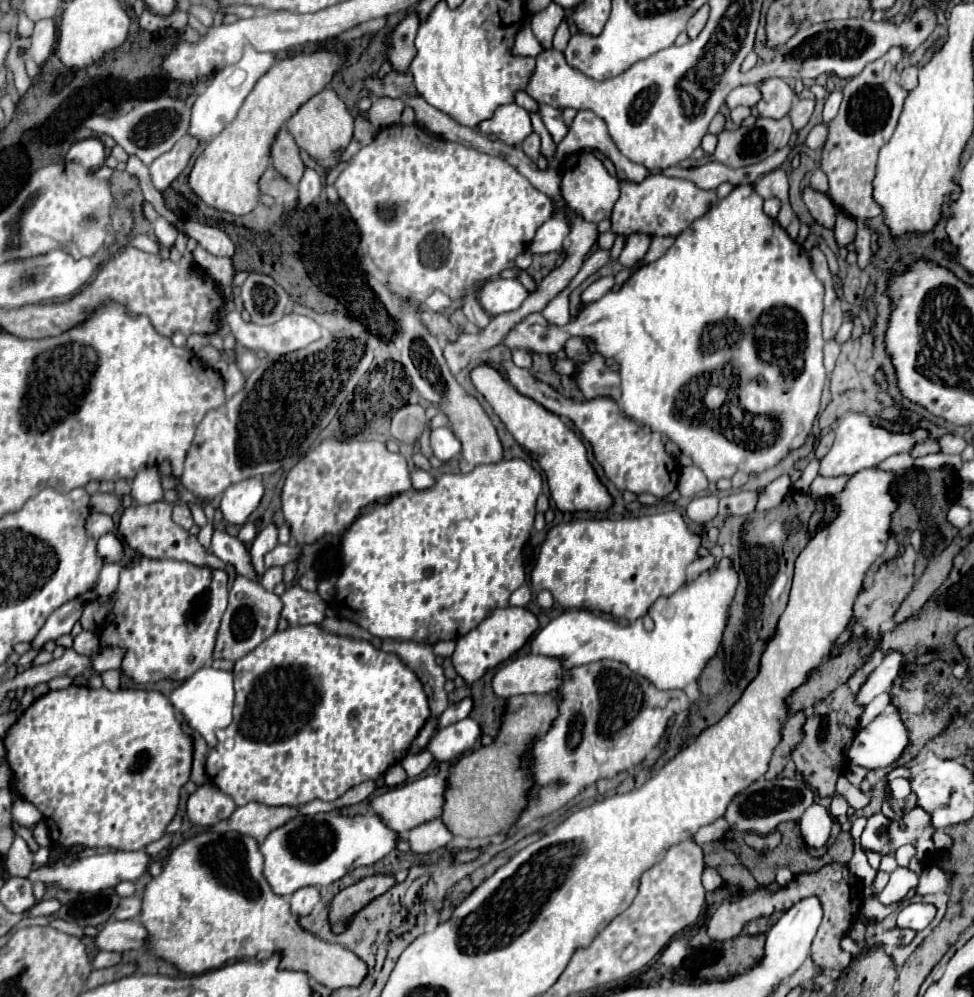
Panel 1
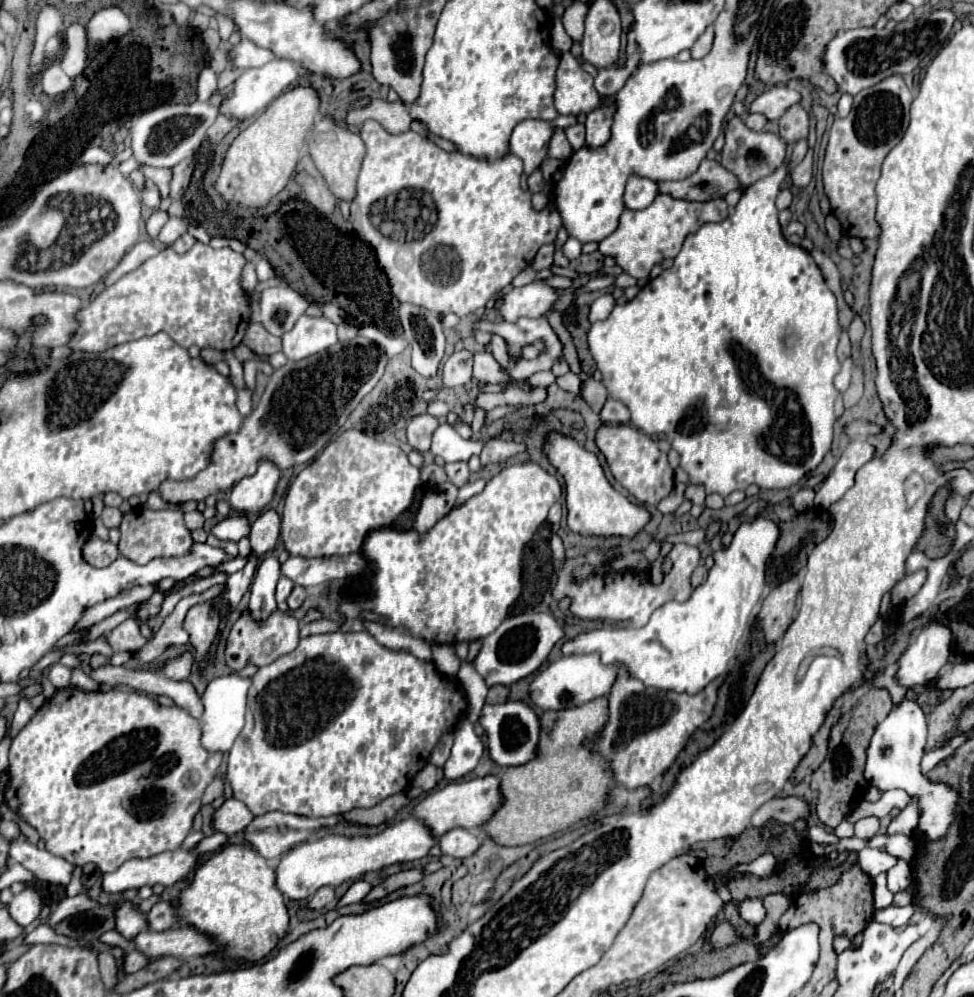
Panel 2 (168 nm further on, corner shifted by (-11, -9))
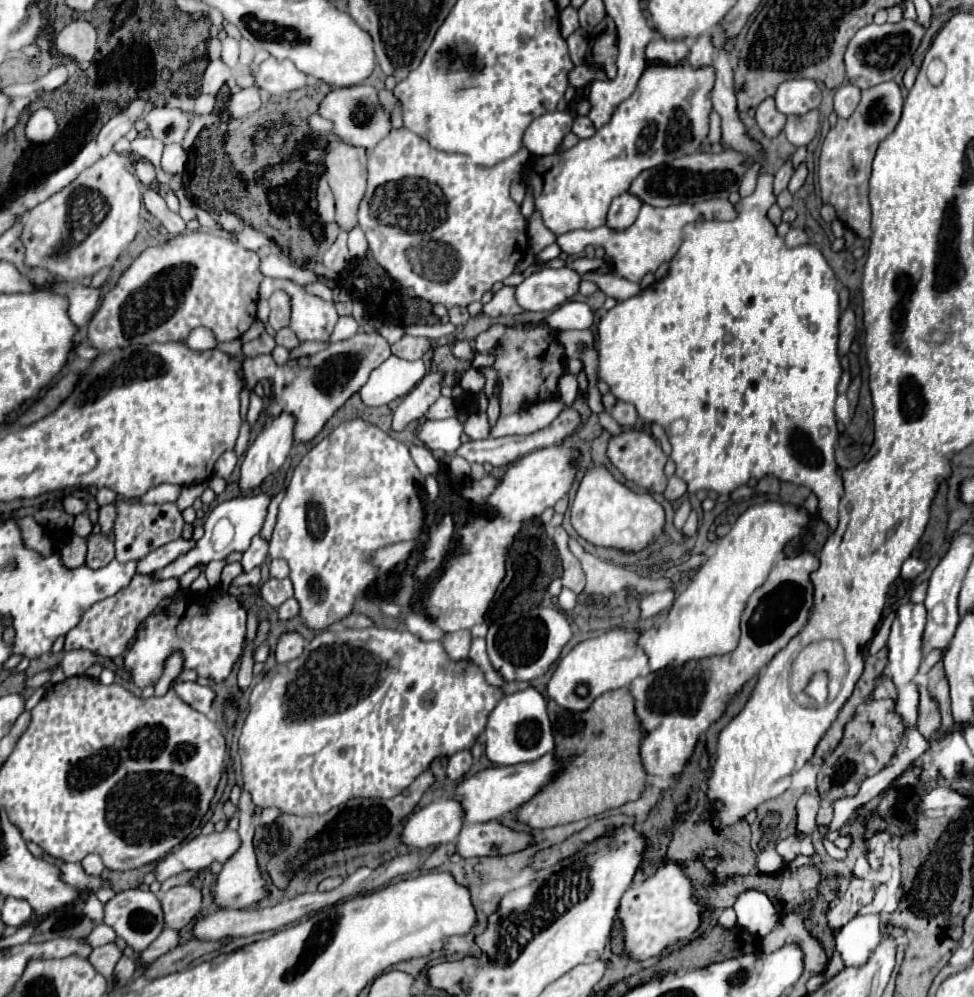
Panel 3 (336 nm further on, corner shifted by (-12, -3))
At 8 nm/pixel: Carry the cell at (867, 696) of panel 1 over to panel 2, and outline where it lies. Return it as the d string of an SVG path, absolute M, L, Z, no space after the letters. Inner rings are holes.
M935 619L923 621L917 635L909 641L907 651L899 659L895 679L903 687L931 681L949 661L951 629Z

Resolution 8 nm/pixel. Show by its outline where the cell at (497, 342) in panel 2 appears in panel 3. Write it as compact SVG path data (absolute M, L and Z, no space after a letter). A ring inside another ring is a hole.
M496 381L496 387L492 391L492 397L490 397L490 405L488 405L488 417L490 417L490 425L496 423L498 415L500 415L500 403L498 403L498 393L500 393L500 383Z

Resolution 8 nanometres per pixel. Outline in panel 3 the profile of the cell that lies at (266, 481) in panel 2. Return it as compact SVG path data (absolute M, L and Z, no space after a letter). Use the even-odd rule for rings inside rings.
M282 413L264 425L242 461L238 481L240 491L252 491L260 487L268 475L276 473L284 465L294 443L292 427L294 417L288 413Z

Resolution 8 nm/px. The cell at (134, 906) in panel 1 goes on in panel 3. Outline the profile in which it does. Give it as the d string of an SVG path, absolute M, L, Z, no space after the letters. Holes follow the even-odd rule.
M192 885L172 887L170 891L164 893L160 901L162 901L166 927L180 931L198 915L202 905L202 893Z

